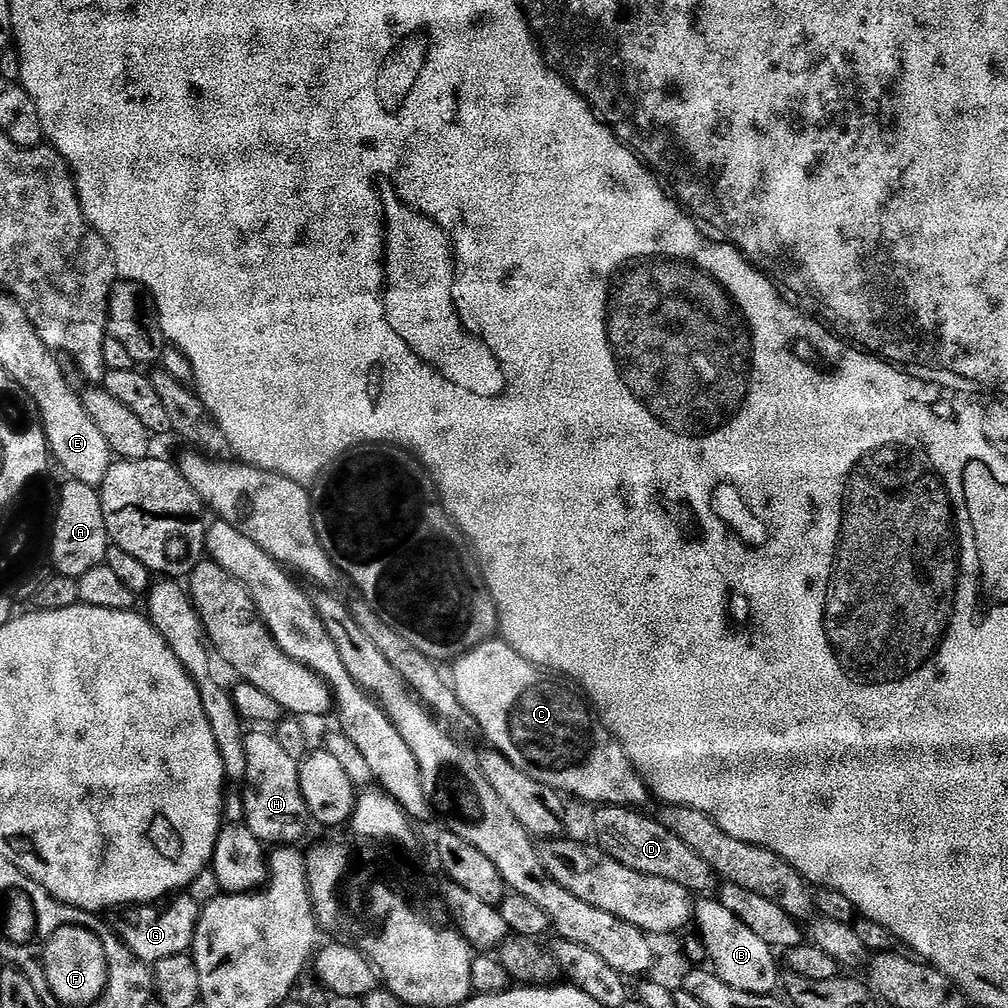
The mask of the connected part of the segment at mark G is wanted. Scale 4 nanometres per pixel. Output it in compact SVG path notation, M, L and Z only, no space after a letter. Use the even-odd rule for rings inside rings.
M180 894L163 906L132 906L123 913L118 935L139 960L155 966L160 960L183 956L196 941L196 927L200 922L201 905L191 895ZM172 903L173 904L168 904ZM168 904L168 905L167 905ZM164 907L165 908L160 908Z

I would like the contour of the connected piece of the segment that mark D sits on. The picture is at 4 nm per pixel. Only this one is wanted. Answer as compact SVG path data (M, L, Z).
M600 806L595 812L596 817L592 820L592 828L596 831L594 840L603 852L610 854L610 858L622 862L622 866L630 866L630 870L638 870L638 874L676 882L693 894L707 893L704 891L708 888L708 879L714 876L712 867L706 858L694 854L694 850L690 850L690 846L659 819L651 820L643 816L643 811L619 806Z

